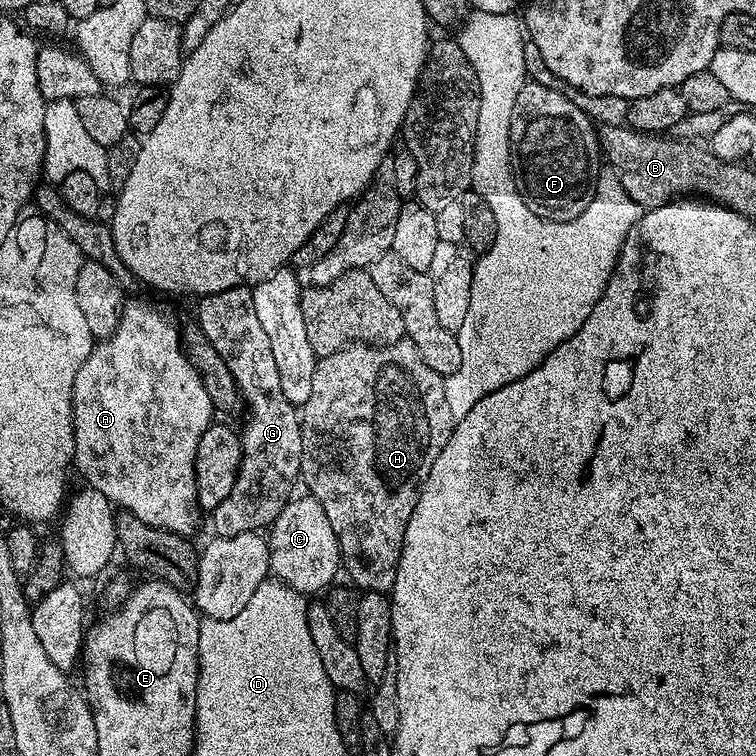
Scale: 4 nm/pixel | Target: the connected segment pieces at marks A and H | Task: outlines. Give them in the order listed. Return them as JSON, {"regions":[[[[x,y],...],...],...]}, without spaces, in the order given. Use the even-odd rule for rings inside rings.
{"regions":[[[[131,300],[125,303],[120,310],[120,321],[116,332],[110,334],[105,340],[99,341],[93,347],[92,352],[82,362],[78,370],[78,378],[74,378],[74,390],[72,391],[72,425],[74,426],[74,468],[84,475],[83,483],[87,487],[98,490],[117,509],[134,514],[142,522],[146,522],[155,528],[161,528],[167,532],[173,532],[185,538],[191,537],[196,523],[200,520],[202,509],[196,501],[196,471],[194,462],[198,454],[198,441],[202,434],[214,423],[214,409],[212,399],[202,382],[195,366],[188,361],[188,355],[184,352],[182,332],[176,324],[160,308],[155,308],[148,300]]],[[[407,338],[391,346],[373,346],[363,342],[353,342],[346,348],[339,348],[334,354],[322,356],[317,359],[314,366],[314,378],[310,378],[310,398],[302,405],[302,419],[300,433],[302,434],[302,462],[300,463],[299,479],[304,480],[307,491],[326,510],[326,518],[330,518],[330,526],[334,526],[334,534],[338,538],[340,558],[343,571],[353,580],[361,593],[383,592],[391,593],[394,578],[398,570],[398,558],[402,550],[402,542],[406,534],[406,522],[410,522],[410,514],[414,514],[414,506],[418,502],[420,487],[430,474],[430,466],[434,466],[434,458],[442,454],[446,442],[452,436],[454,421],[450,414],[450,406],[446,406],[445,377],[438,375],[421,358],[411,340]]]]}

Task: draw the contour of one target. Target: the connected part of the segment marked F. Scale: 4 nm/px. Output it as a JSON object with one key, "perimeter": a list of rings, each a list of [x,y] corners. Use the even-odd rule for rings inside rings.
{"perimeter":[[[518,108],[510,114],[512,172],[516,175],[516,189],[535,216],[566,222],[578,218],[596,193],[596,178],[602,167],[598,128],[581,108],[578,110],[578,114],[582,114],[580,118],[564,114],[568,110],[556,114],[552,114],[554,110],[546,112],[528,110],[520,120],[516,120]]]}

